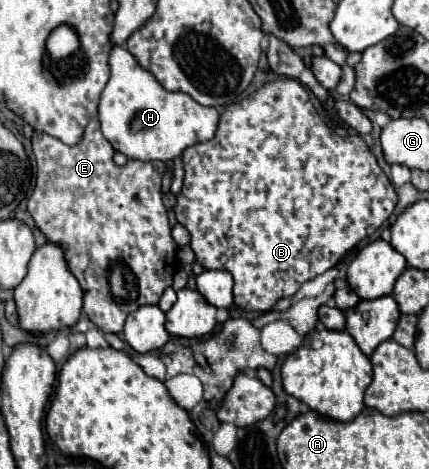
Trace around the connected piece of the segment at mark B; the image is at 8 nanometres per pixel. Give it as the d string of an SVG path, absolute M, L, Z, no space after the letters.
M295 79L269 81L261 89L257 89L253 95L245 97L239 103L229 105L221 113L219 129L217 129L215 137L205 143L197 143L197 145L189 147L183 153L183 163L185 163L185 181L183 181L181 193L177 195L177 205L175 205L177 221L181 225L187 225L187 231L191 233L191 249L195 251L197 261L203 265L203 269L225 269L233 275L235 305L241 309L247 309L247 311L269 311L279 299L293 297L305 281L315 279L317 275L335 267L337 261L347 251L351 251L361 239L365 239L377 227L381 227L381 223L395 211L395 203L397 203L397 193L395 193L391 181L387 179L383 169L377 165L377 159L371 153L371 149L365 145L365 141L359 135L339 137L337 133L333 133L331 127L317 113L305 87Z

